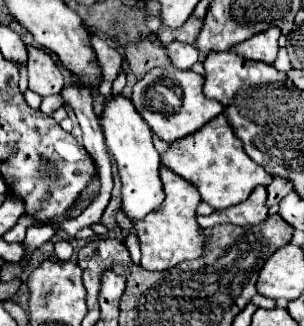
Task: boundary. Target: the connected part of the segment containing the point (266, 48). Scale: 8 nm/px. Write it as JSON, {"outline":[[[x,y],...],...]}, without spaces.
{"outline":[[[272,25],[272,29],[266,29],[254,37],[250,37],[248,41],[242,41],[238,45],[234,45],[232,49],[240,55],[244,55],[244,59],[252,59],[252,61],[262,61],[262,63],[274,63],[276,53],[278,53],[278,37],[280,37],[280,29],[276,25]]]}

